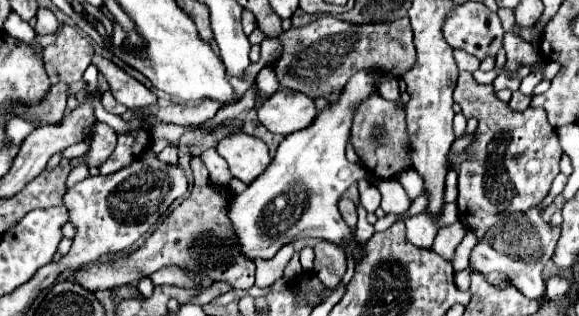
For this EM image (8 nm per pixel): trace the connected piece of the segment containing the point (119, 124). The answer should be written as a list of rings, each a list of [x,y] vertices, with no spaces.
[[[95,98],[95,117],[97,121],[104,122],[111,126],[118,134],[125,134],[130,123],[124,121],[119,115],[111,114],[104,110],[99,98]]]

